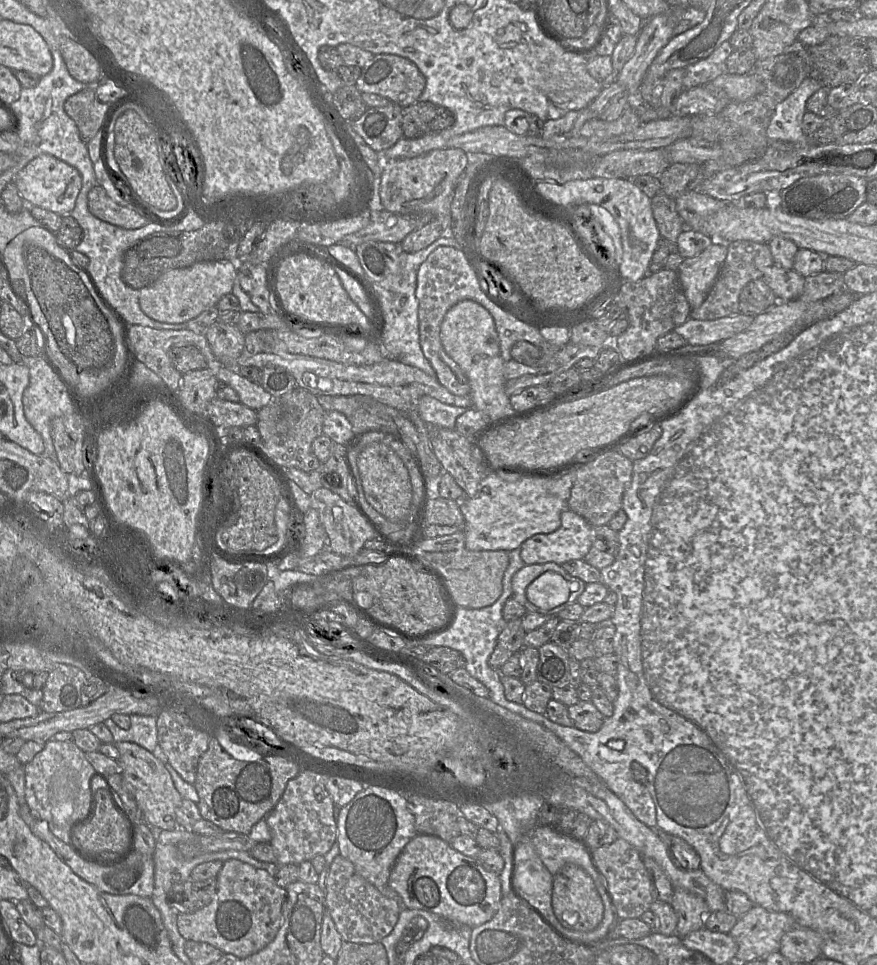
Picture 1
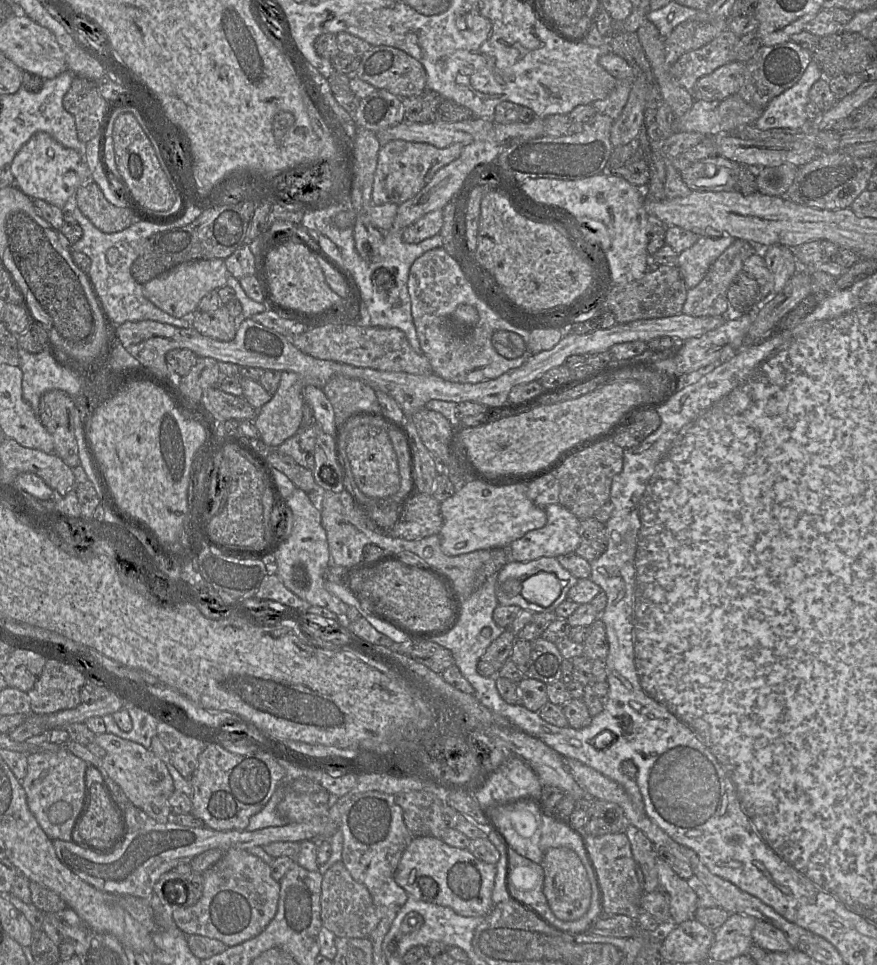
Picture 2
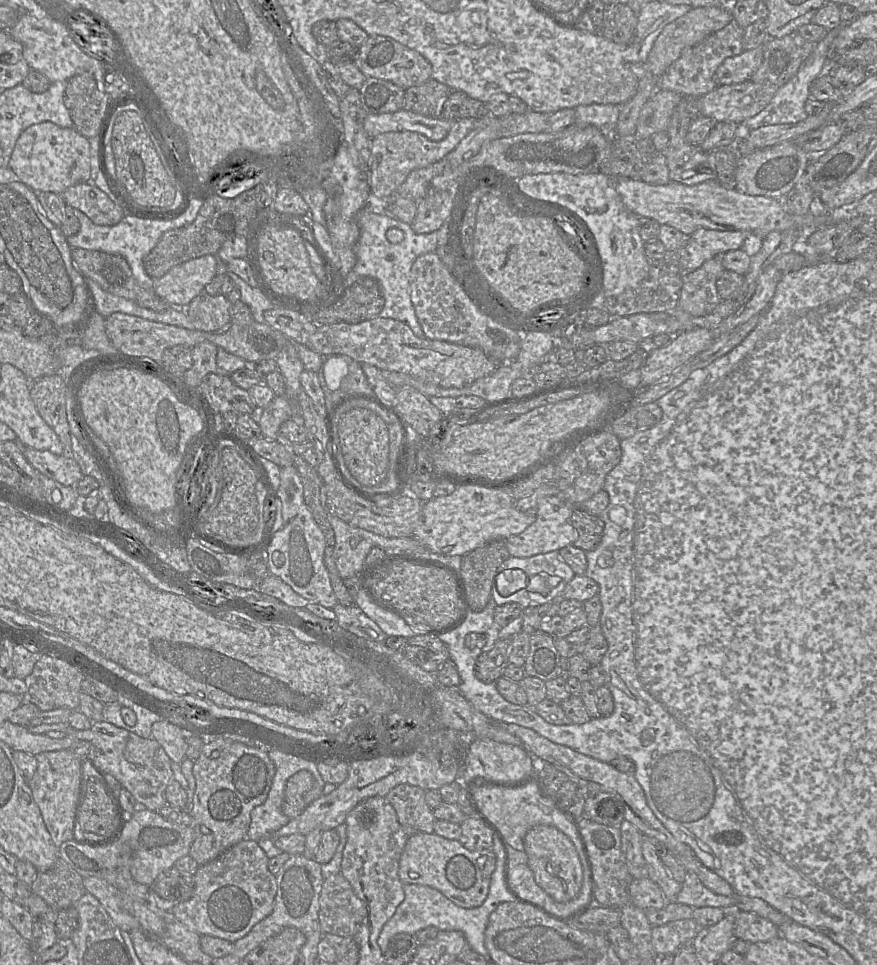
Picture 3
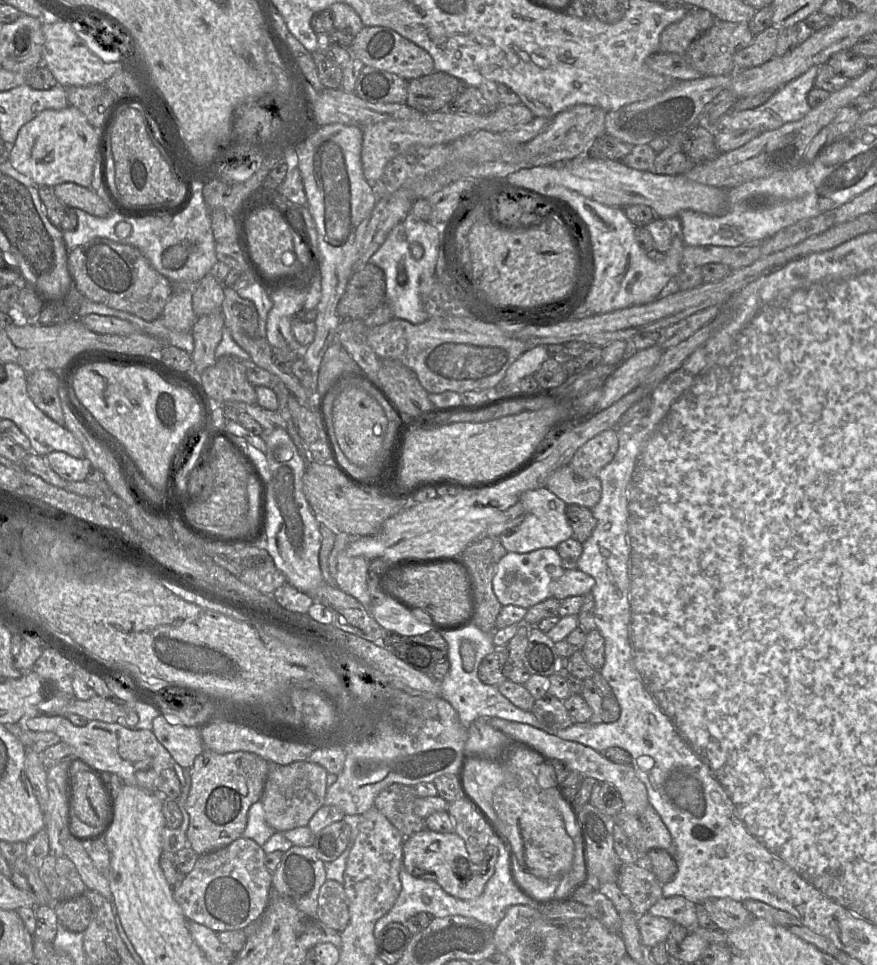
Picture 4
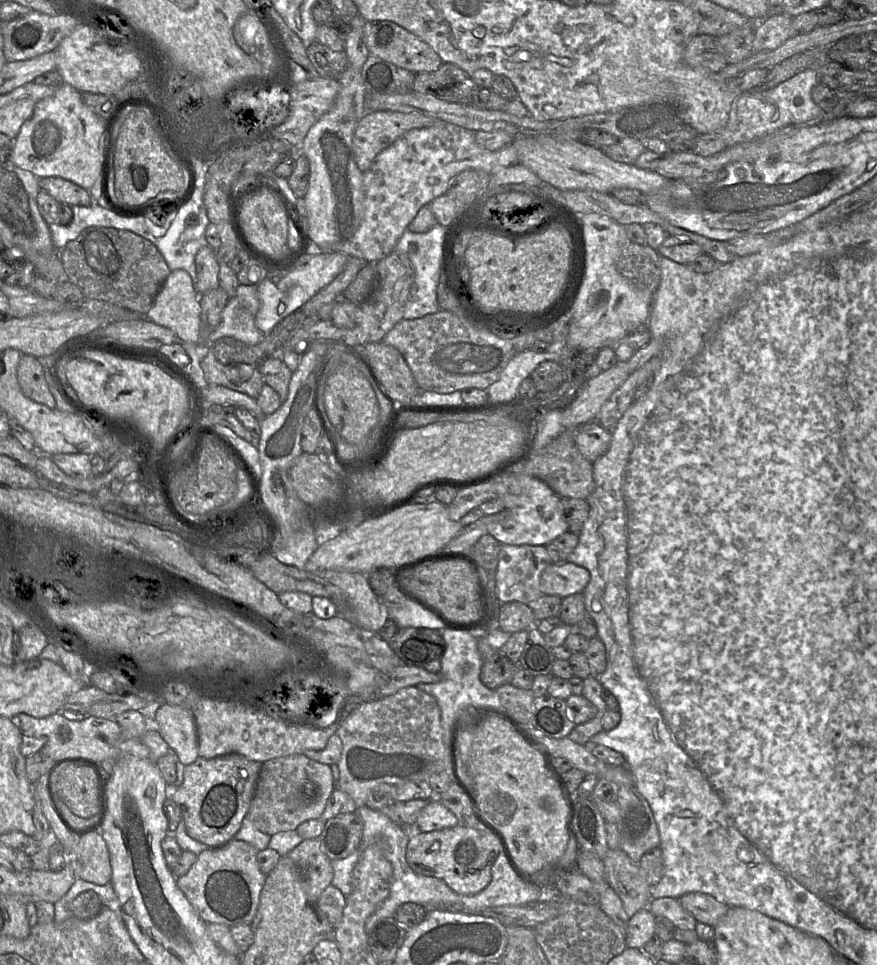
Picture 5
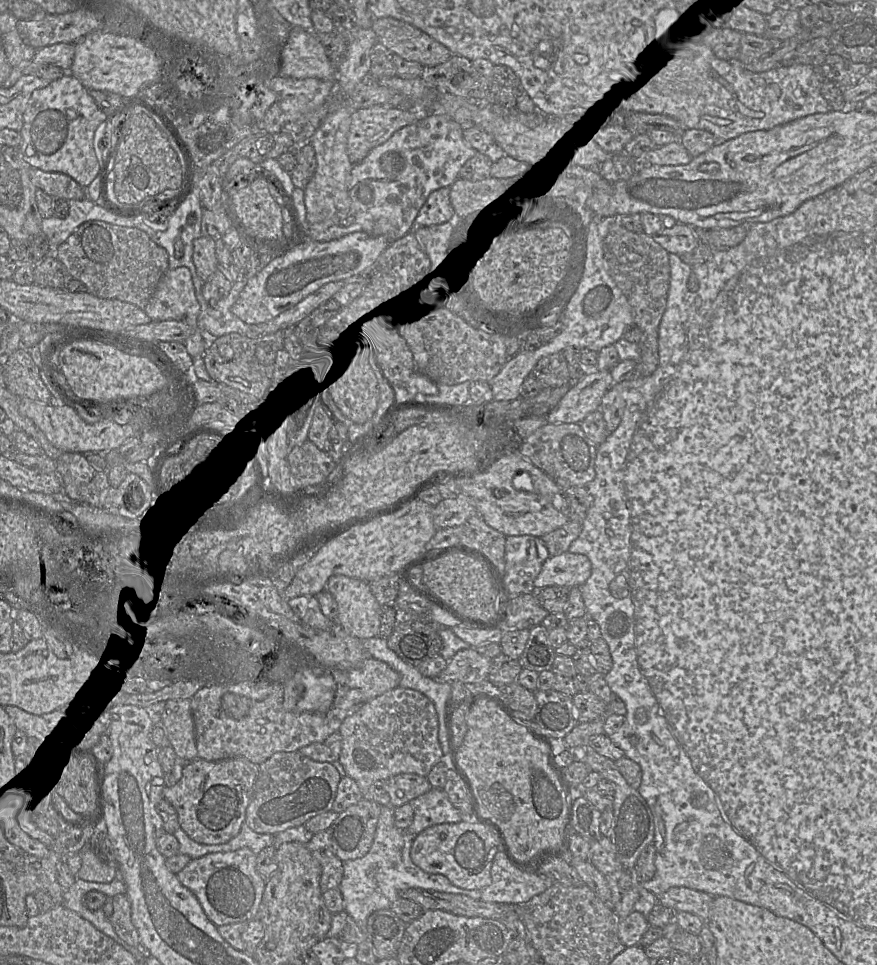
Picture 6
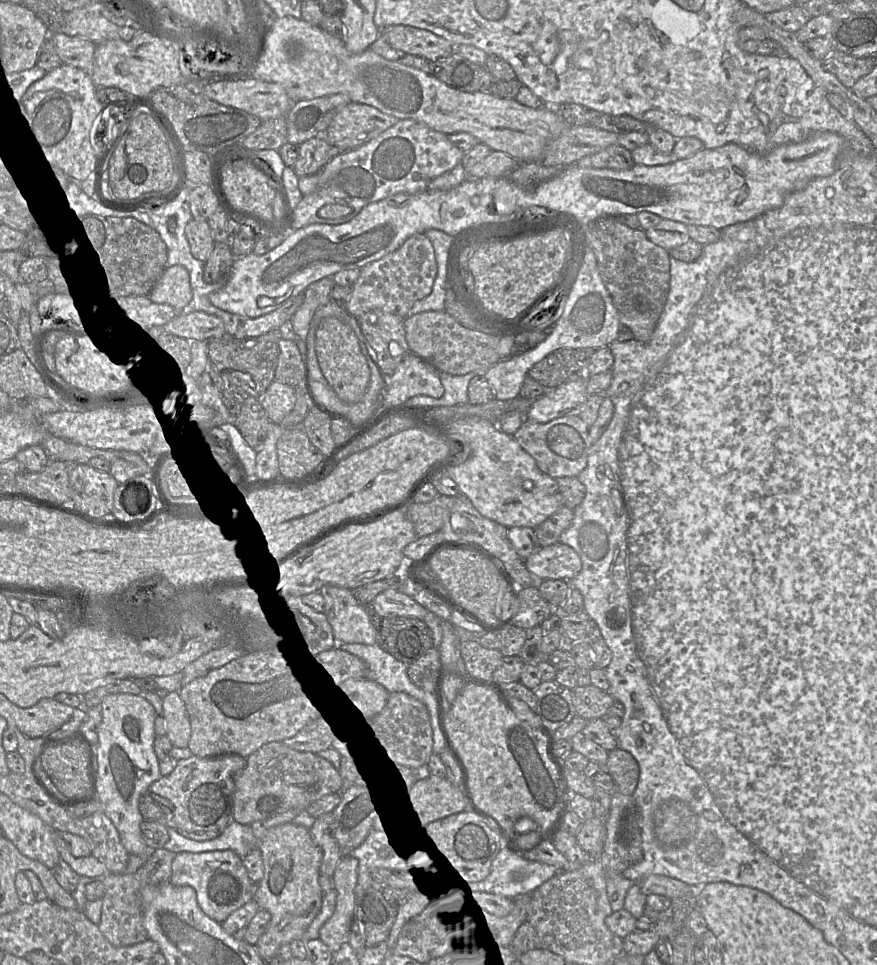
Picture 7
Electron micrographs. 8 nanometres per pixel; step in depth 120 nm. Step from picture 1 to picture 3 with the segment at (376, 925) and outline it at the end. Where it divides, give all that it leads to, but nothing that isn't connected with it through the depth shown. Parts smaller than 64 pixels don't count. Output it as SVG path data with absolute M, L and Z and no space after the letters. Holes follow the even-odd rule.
M341 871L324 879L319 905L323 934L354 937L367 914L365 903L355 894Z

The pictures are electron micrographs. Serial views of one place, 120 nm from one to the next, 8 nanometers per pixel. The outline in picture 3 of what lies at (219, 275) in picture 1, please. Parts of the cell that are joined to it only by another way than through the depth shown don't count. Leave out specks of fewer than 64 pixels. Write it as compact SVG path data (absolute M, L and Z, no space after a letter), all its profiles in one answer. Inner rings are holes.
M217 253L177 264L159 278L153 278L153 291L170 307L185 309L217 274Z

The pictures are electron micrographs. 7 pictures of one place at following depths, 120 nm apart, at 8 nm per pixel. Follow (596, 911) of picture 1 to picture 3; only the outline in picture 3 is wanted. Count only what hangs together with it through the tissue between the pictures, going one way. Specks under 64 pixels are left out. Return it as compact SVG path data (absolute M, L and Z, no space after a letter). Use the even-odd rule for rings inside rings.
M539 825L524 837L524 852L536 883L556 902L568 902L579 894L583 884L583 868L571 839L553 826Z

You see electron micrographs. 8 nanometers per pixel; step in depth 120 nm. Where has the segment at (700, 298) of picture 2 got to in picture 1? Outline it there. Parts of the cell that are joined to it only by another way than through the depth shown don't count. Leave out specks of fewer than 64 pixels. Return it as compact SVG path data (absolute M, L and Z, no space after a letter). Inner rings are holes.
M747 240L727 243L728 253L720 274L699 308L691 309L690 317L696 320L716 320L740 313L739 297L742 289L751 281L763 277L767 268L774 265L769 244Z

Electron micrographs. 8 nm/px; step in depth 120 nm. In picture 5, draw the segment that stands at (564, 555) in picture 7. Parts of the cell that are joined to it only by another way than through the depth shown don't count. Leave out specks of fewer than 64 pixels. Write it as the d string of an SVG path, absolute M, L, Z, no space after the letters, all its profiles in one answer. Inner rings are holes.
M569 561L563 564L551 563L542 572L540 591L543 595L565 598L582 593L590 581L590 572Z

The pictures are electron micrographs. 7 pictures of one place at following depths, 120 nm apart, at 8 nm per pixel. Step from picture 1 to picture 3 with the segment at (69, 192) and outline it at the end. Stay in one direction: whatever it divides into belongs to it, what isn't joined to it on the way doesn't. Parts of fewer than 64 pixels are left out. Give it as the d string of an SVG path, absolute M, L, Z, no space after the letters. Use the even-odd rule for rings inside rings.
M52 122L34 124L20 134L8 167L36 193L52 192L61 195L68 187L89 180L90 140L74 127L62 128Z

